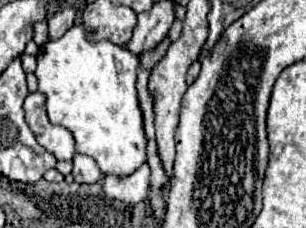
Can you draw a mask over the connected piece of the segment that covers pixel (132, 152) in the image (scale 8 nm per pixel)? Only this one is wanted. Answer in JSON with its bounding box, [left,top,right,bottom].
[36,24,146,176]

